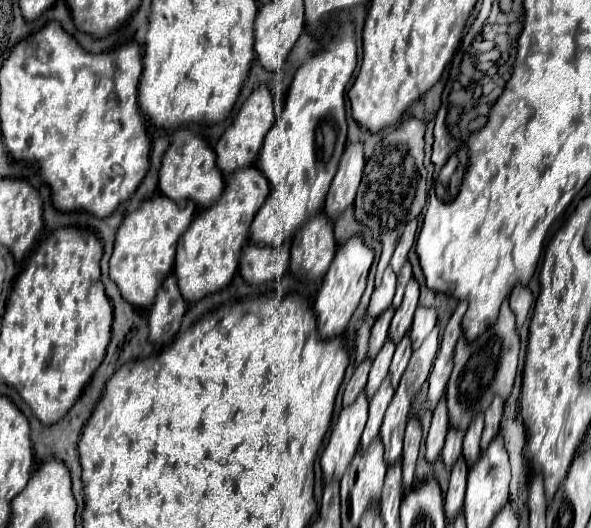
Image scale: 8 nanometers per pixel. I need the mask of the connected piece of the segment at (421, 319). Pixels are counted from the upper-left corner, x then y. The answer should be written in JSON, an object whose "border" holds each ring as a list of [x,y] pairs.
{"border":[[[419,306],[413,318],[413,326],[411,326],[411,342],[413,342],[413,350],[417,350],[421,346],[421,342],[429,336],[429,332],[435,328],[437,324],[437,312],[435,308],[423,308]]]}

